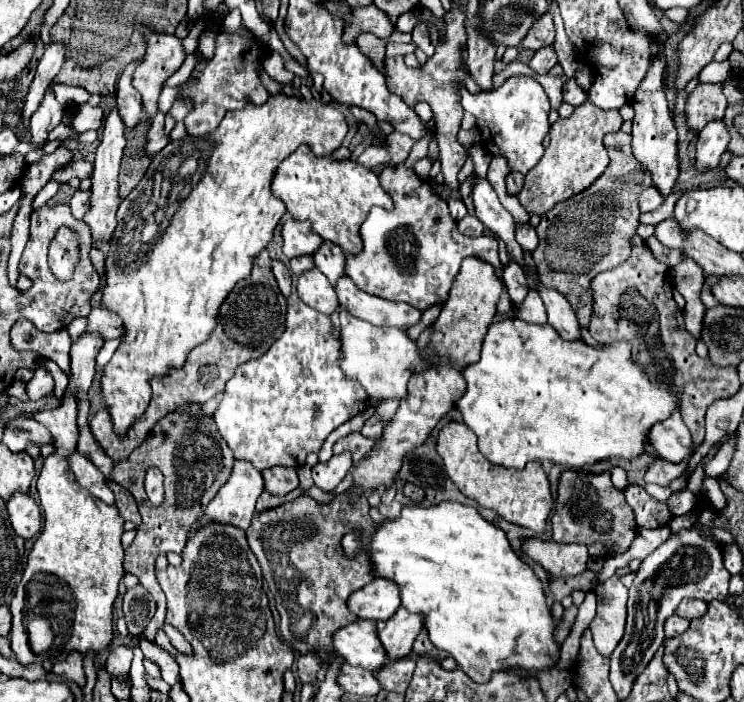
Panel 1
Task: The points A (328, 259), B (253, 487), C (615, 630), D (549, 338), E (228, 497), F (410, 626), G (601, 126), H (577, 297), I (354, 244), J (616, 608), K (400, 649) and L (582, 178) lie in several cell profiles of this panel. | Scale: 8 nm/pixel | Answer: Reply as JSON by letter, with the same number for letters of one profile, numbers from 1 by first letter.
{"A":1,"B":2,"C":3,"D":4,"E":2,"F":5,"G":6,"H":7,"I":8,"J":3,"K":5,"L":6}

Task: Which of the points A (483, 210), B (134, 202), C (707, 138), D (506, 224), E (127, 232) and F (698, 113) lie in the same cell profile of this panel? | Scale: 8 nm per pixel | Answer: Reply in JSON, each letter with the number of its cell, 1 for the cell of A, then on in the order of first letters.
{"A":1,"B":2,"C":3,"D":1,"E":2,"F":4}

